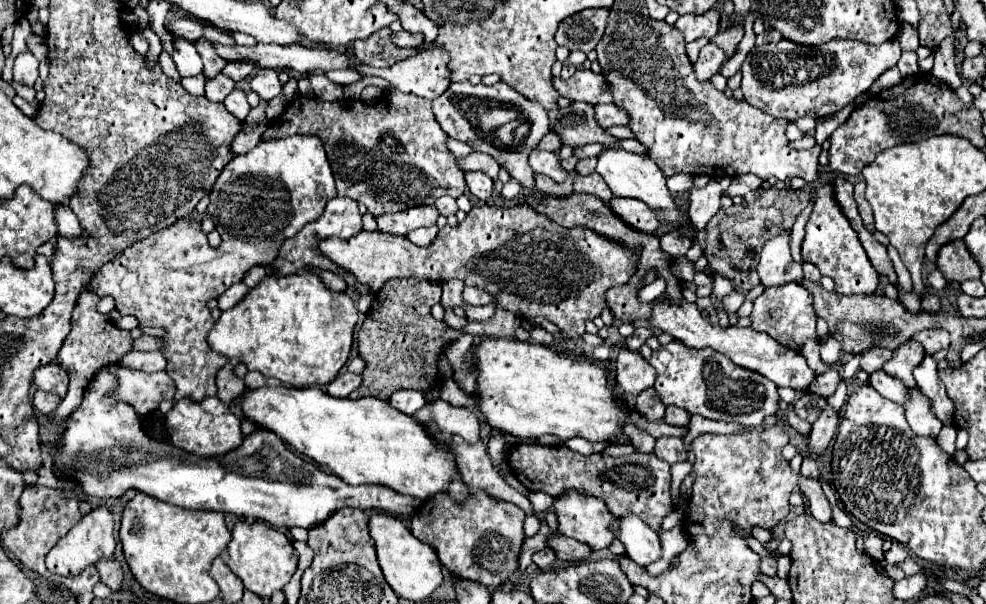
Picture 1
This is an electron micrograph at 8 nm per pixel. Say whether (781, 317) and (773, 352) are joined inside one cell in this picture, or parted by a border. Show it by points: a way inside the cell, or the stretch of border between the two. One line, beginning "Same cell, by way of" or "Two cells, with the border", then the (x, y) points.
Two cells, with the border (751, 327), (758, 332), (766, 332), (767, 335), (777, 340), (782, 346), (787, 346), (800, 352), (815, 376)

